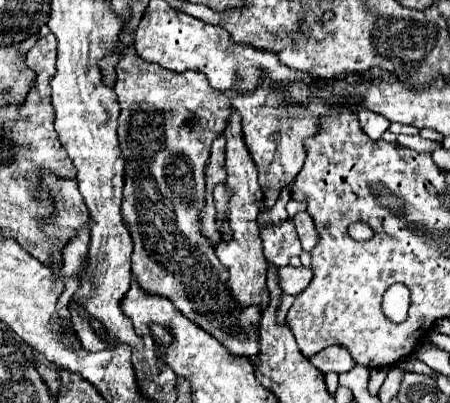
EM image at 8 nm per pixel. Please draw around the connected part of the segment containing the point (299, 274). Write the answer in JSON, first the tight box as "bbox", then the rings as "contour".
{"bbox":[278,265,312,295],"contour":[[[286,265],[282,269],[278,269],[278,281],[284,293],[288,295],[298,295],[306,289],[306,285],[312,279],[312,269],[310,267],[292,267]]]}

